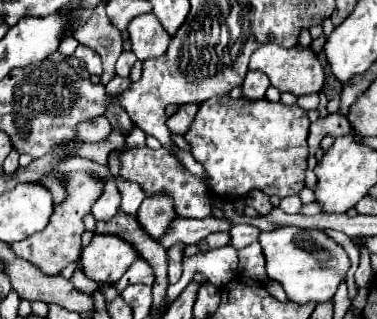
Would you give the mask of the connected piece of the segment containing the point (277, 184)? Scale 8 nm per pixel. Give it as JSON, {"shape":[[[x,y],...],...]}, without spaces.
{"shape":[[[226,95],[200,105],[184,139],[192,145],[194,159],[204,165],[214,195],[239,199],[245,198],[250,189],[262,189],[266,195],[288,197],[304,187],[308,127],[308,111],[298,105],[272,103],[268,99],[233,99]]]}

